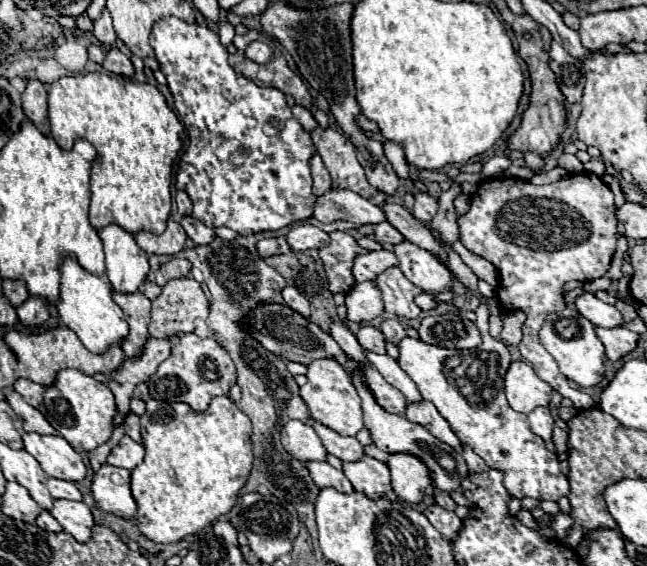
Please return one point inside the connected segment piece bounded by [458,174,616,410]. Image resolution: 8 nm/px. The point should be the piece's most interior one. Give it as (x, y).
(538, 237)

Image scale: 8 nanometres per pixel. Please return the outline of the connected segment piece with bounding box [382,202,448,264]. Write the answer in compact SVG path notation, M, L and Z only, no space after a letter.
M386 202L386 204L382 204L382 210L384 210L384 214L386 214L386 220L388 220L408 242L412 242L412 244L416 244L416 246L432 252L442 264L448 262L444 246L442 246L442 244L432 236L432 232L430 232L420 220L416 220L404 206L394 204L394 202Z

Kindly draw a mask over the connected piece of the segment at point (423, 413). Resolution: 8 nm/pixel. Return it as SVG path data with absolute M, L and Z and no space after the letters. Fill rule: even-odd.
M418 402L418 404L408 404L406 408L406 416L412 420L412 422L418 422L422 424L430 434L434 434L438 440L446 442L448 446L452 446L454 450L462 452L462 442L458 440L458 436L452 432L450 424L438 414L436 406L432 402Z

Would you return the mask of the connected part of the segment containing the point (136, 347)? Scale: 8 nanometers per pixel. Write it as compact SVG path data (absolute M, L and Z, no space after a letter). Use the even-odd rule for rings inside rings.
M142 292L134 294L112 294L114 302L122 308L124 318L130 326L128 338L122 342L122 350L126 358L138 358L142 354L142 346L148 340L148 324L150 324L150 300Z

